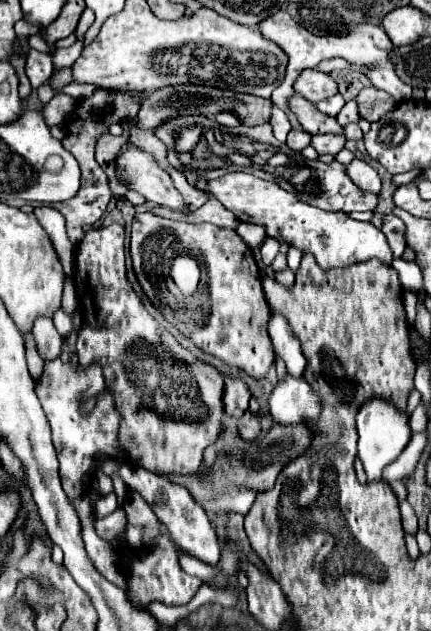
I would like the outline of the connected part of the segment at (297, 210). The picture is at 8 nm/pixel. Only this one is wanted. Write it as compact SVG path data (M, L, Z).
M227 173L215 181L201 181L199 187L213 193L219 201L221 199L229 199L229 201L239 199L239 207L241 207L241 199L243 199L243 203L247 199L249 221L243 221L243 223L261 225L261 227L265 227L269 237L277 237L283 243L287 243L299 251L313 253L321 269L349 267L353 263L367 261L373 257L387 265L391 265L391 261L393 261L393 251L389 249L389 243L387 243L383 231L377 229L373 223L363 223L363 221L351 219L347 213L341 213L341 211L337 211L337 213L321 211L313 205L299 201L293 193L281 189L273 181L263 181L249 173Z

